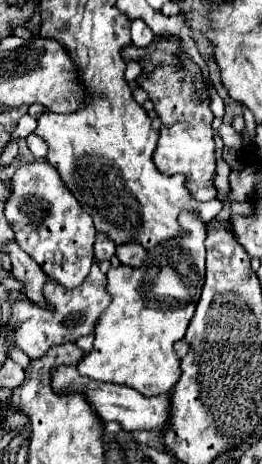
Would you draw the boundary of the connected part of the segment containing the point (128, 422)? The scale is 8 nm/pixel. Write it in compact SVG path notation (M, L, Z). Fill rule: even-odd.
M59 367L53 373L53 389L67 393L67 391L79 391L91 401L93 409L97 415L107 423L107 421L117 421L125 431L141 431L141 429L165 429L169 425L169 415L171 415L171 395L153 395L153 397L143 397L131 387L123 385L113 385L113 383L103 383L103 381L91 381L89 377L79 375L77 367Z

